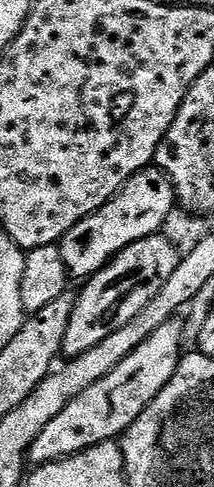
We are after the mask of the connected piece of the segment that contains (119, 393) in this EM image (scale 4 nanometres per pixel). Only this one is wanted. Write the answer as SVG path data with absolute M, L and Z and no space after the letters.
M171 321L167 325L159 325L159 329L155 329L155 333L147 337L147 341L143 341L143 345L139 345L139 349L135 349L127 361L119 361L119 365L115 365L115 369L111 369L103 381L95 381L91 389L83 389L83 393L79 393L79 397L75 397L75 401L71 401L71 405L67 405L67 409L55 416L44 427L43 433L39 433L39 437L35 437L27 456L28 462L38 468L45 463L58 463L61 459L83 453L100 443L120 440L125 430L139 417L139 413L143 413L143 409L147 409L147 405L151 405L151 401L155 401L155 397L165 388L167 381L171 381L175 369L181 363L183 348L179 324Z

